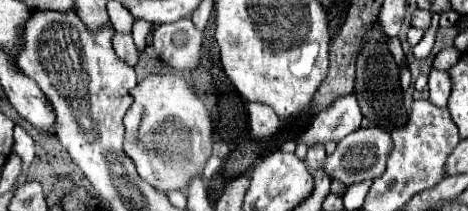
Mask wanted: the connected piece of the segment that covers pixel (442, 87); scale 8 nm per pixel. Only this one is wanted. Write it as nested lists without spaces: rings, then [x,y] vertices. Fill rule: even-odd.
[[[431,69],[431,75],[429,75],[429,91],[431,91],[429,101],[433,105],[447,107],[447,101],[449,101],[449,95],[451,95],[451,75],[449,75],[449,71]]]

